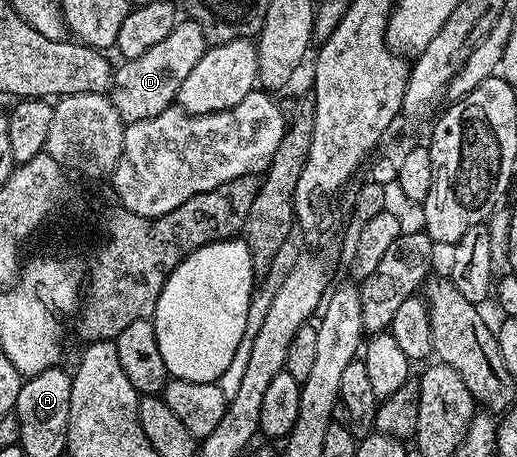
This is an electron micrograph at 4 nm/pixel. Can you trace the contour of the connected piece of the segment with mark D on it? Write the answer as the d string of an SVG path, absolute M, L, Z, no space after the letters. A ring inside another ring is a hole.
M180 20L161 43L154 44L136 59L121 61L121 66L115 67L110 85L112 108L117 116L125 124L150 120L173 105L186 76L190 76L194 64L202 60L205 49L204 33L198 24L191 20Z

